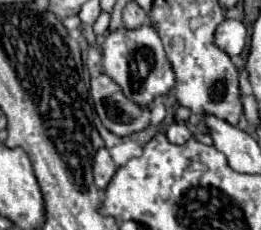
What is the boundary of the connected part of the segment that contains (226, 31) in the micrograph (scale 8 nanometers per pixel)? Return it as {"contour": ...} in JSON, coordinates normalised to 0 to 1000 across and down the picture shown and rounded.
{"contour":[[[862,83],[831,126],[824,126],[824,196],[862,222],[877,248],[900,248],[931,222],[939,204],[939,109],[900,83]]]}

